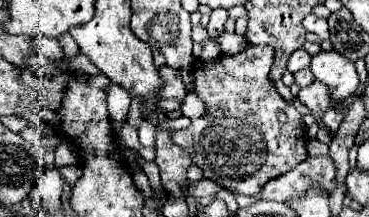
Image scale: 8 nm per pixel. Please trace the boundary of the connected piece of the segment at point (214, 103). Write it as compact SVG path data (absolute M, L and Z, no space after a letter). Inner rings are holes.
M249 45L245 51L237 55L221 55L217 61L203 63L199 61L193 69L193 93L197 93L205 101L205 115L191 121L187 129L171 131L171 139L183 147L191 161L203 171L205 179L211 179L219 185L231 185L229 191L241 193L243 183L243 195L257 195L263 185L269 179L275 179L287 171L291 171L295 165L307 159L307 135L301 123L301 113L297 113L271 85L269 81L269 69L273 65L273 47L269 45ZM277 109L283 109L287 113L287 121L279 123Z

